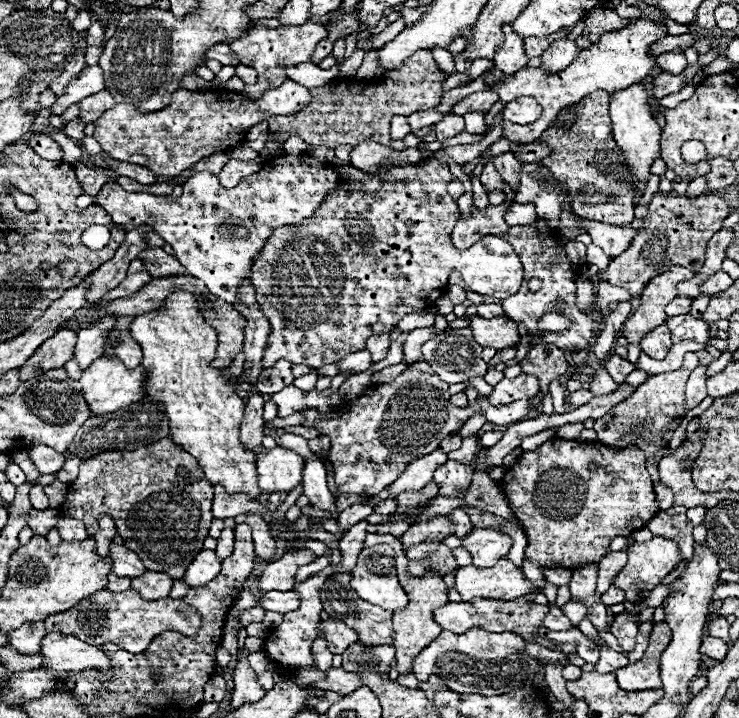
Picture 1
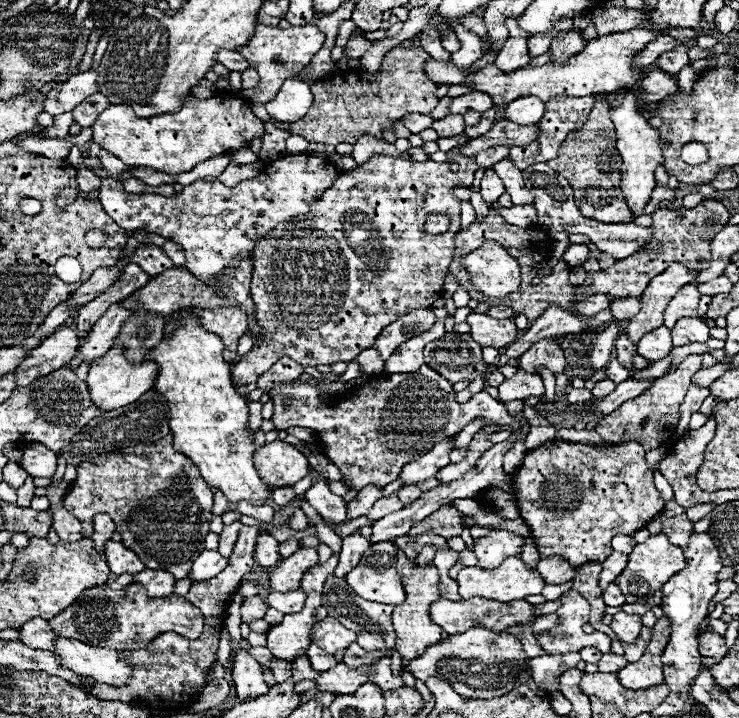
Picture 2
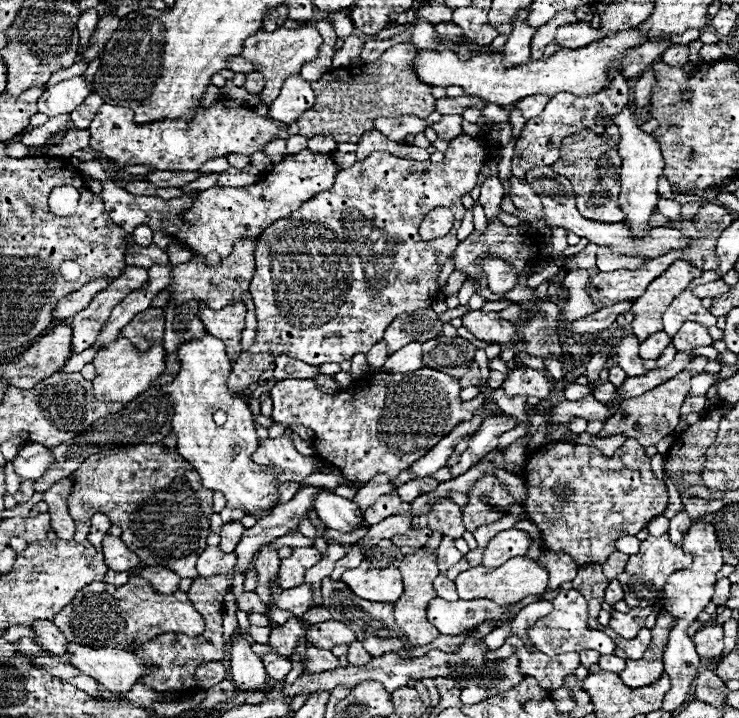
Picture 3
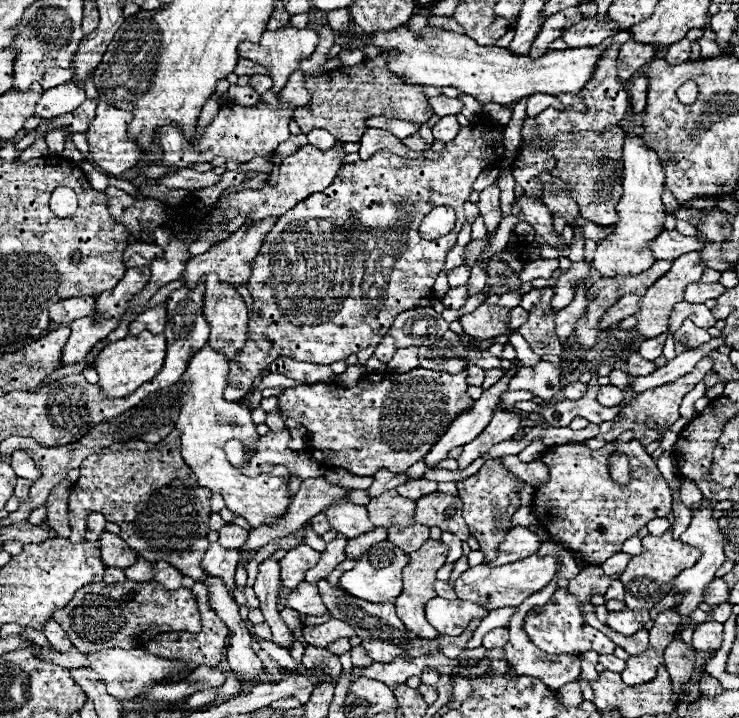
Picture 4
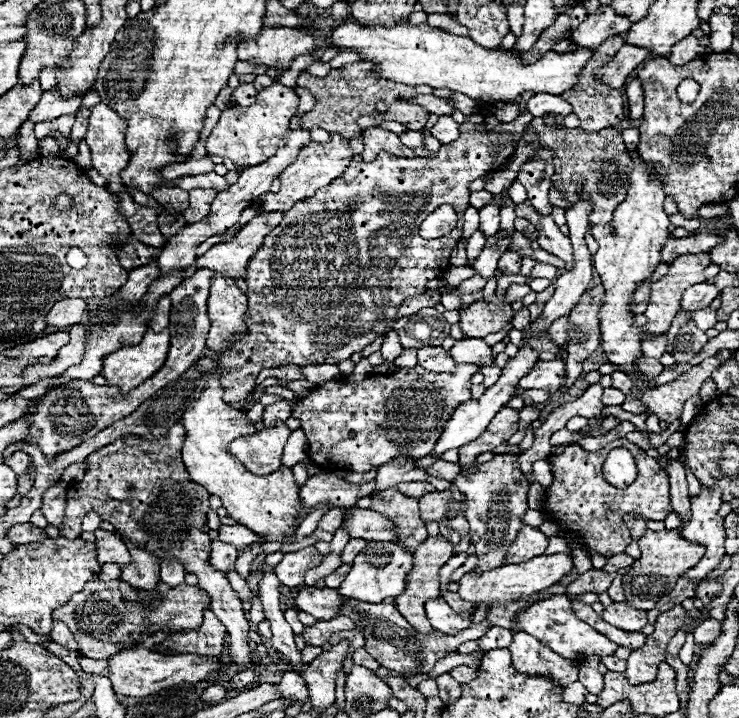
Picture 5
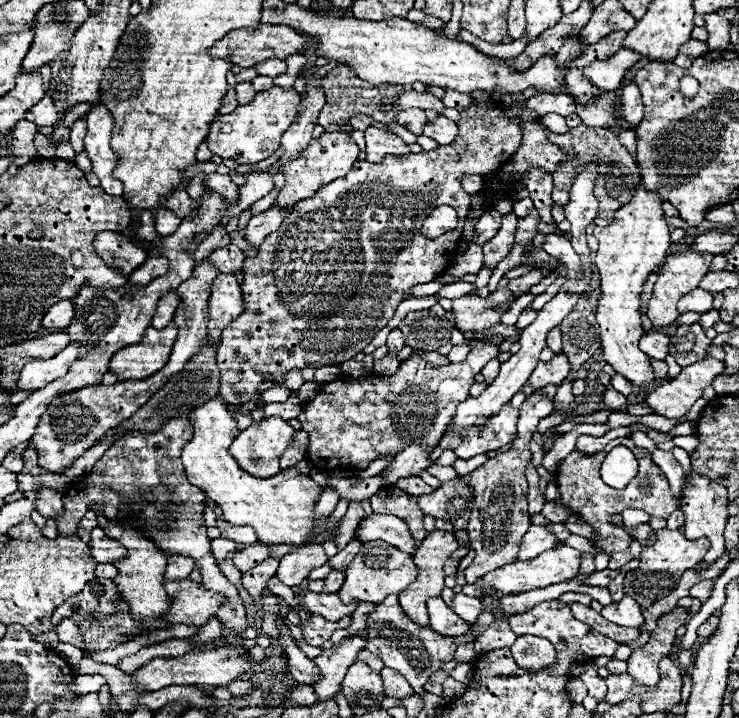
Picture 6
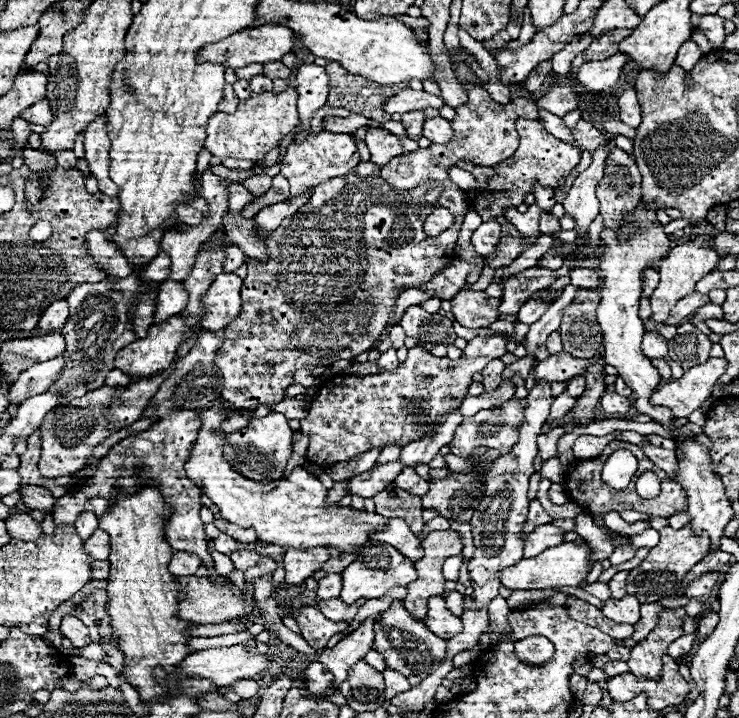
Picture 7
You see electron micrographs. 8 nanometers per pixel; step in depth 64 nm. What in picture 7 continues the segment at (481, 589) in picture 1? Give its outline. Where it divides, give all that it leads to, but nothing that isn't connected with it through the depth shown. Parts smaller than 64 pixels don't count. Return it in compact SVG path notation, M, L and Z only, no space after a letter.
M564 542L560 546L544 550L542 554L538 554L534 558L522 558L516 566L504 568L502 570L502 586L510 588L510 590L544 590L544 588L554 588L554 586L582 586L582 584L586 584L586 576L590 572L590 556L592 556L592 550L588 544L578 546L574 542Z

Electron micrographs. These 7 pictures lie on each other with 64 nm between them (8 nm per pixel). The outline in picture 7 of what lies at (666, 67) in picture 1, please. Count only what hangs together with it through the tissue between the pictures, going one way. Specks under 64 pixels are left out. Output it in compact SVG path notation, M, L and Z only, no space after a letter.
M688 40L688 42L684 42L684 46L678 50L676 66L684 68L684 70L692 70L692 68L698 64L698 60L700 60L702 56L704 56L704 54L700 52L698 44L692 42L692 40Z

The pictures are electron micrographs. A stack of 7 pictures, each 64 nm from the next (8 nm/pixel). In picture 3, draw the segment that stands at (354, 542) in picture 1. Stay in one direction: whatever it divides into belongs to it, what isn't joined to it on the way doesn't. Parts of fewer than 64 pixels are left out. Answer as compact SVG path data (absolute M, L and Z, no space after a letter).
M356 544L346 546L346 556L340 562L336 562L336 568L334 568L330 578L332 580L340 580L342 572L346 572L348 568L356 568L362 562L362 558L364 558L364 550L360 546L356 546Z

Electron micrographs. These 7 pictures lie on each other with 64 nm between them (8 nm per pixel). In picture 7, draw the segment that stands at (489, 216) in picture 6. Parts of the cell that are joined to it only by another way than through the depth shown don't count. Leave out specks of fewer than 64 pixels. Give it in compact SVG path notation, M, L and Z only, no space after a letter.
M484 222L472 236L472 244L480 256L490 256L496 250L501 228L498 222Z

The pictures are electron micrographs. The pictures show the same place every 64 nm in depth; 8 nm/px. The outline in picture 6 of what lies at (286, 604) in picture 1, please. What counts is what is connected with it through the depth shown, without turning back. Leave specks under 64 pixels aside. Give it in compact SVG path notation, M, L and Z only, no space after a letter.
M308 592L302 598L302 604L308 612L324 616L326 620L338 622L344 616L352 616L352 612L356 610L356 606L360 604L358 600L352 604L342 604L342 600L336 594L316 594L316 592Z

